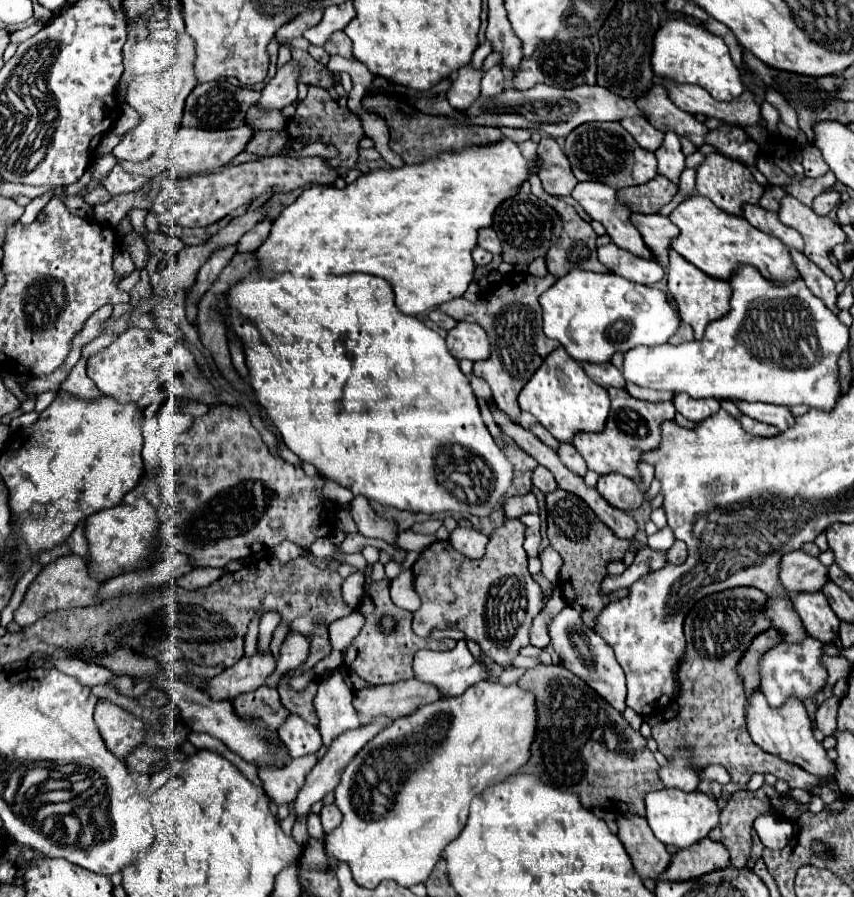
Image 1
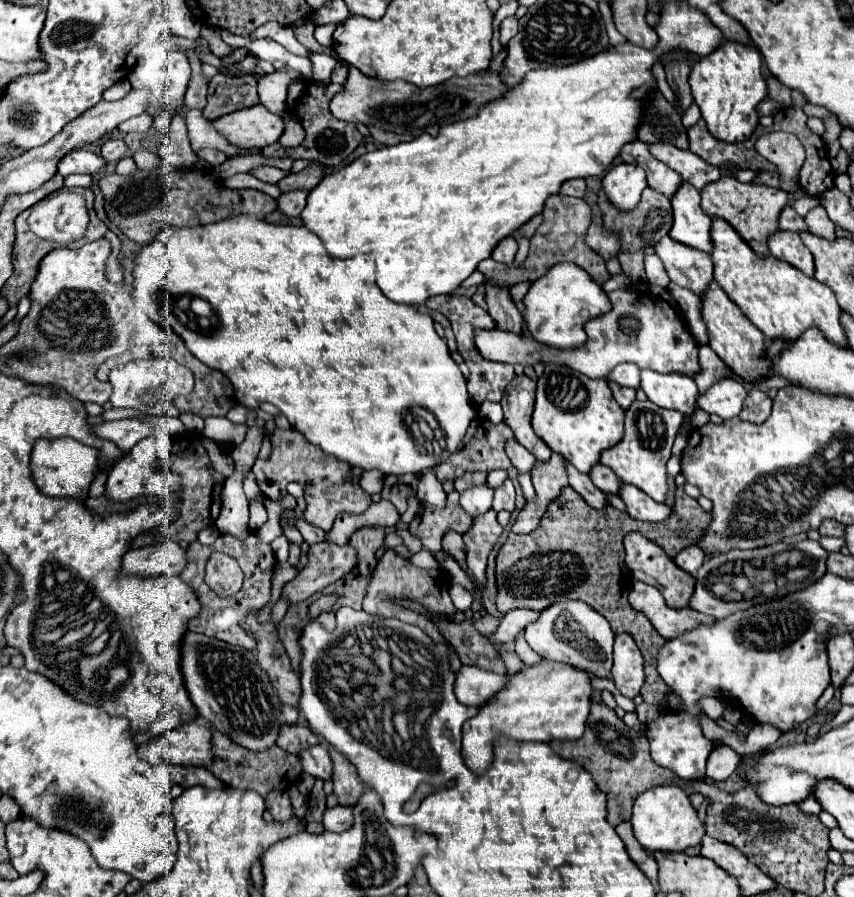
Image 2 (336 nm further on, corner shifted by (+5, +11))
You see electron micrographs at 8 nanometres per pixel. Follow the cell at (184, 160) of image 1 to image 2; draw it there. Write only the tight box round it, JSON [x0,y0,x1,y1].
[214,104,284,150]

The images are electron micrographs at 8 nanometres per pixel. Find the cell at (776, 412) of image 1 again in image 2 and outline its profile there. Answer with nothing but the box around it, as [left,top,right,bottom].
[698,380,746,418]

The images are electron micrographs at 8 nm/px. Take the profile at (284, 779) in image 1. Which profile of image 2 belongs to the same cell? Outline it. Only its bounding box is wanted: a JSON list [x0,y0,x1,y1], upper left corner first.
[266,792,294,822]

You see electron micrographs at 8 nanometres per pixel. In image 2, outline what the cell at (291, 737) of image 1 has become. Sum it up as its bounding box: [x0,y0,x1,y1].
[300,744,332,780]

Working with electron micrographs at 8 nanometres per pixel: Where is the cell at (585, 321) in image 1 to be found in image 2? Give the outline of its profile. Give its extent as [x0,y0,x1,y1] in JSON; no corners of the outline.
[524,264,610,348]

